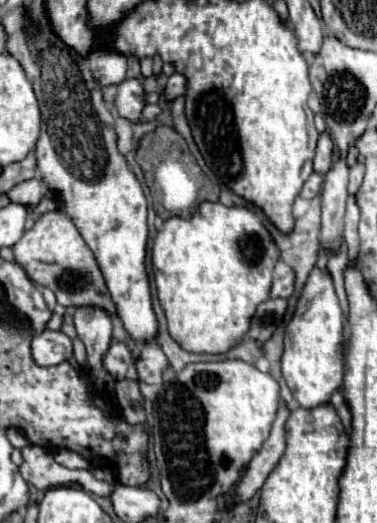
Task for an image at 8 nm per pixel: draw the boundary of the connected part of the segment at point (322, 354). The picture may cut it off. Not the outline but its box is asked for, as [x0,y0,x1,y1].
[283,266,343,408]

